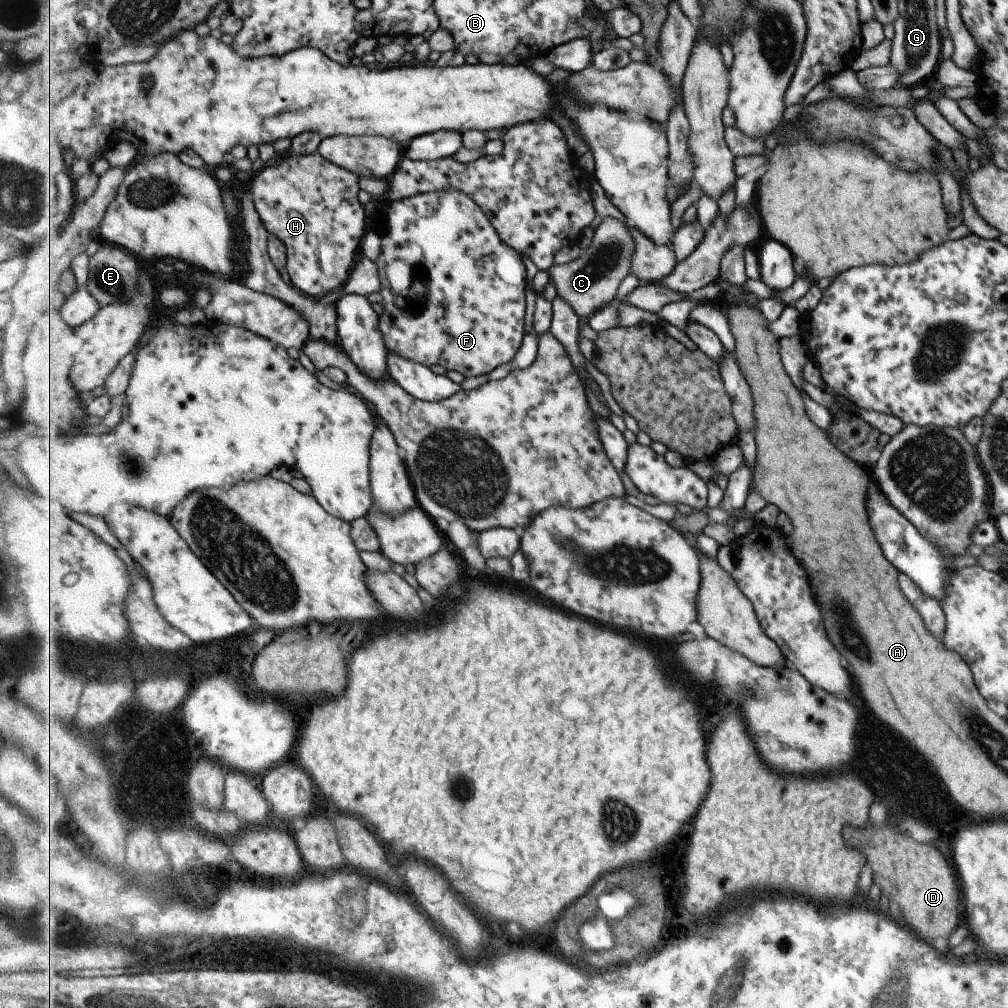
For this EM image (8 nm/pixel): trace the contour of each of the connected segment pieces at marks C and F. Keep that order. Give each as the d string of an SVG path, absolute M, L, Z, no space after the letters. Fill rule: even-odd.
M605 218L596 228L591 244L581 256L570 263L550 268L550 278L557 294L571 304L577 316L589 318L603 304L617 298L621 282L631 274L631 260L637 250L631 228L633 226L628 220Z
M440 190L397 200L390 212L389 232L383 238L383 254L376 262L381 274L381 302L384 307L379 326L388 351L427 366L439 364L467 378L486 375L497 366L511 362L527 334L527 268L523 264L522 253L511 248L499 236L481 206L459 190ZM391 254L404 254L404 259L417 270L407 298L396 296L389 288L385 264L391 262Z

